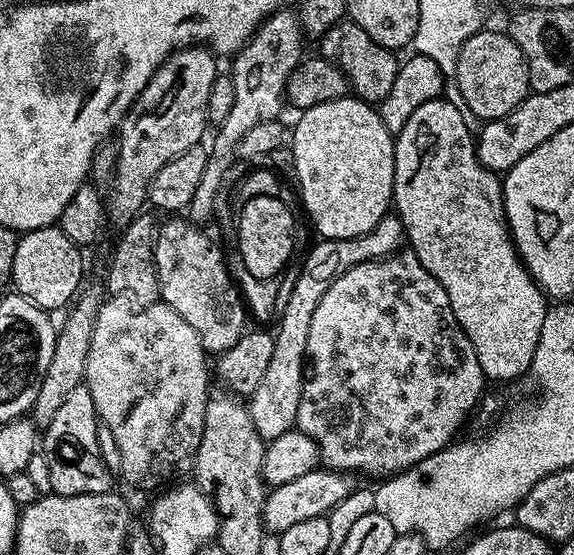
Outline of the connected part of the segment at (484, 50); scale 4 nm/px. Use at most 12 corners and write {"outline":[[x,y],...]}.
{"outline":[[507,32],[470,35],[454,84],[481,122],[502,119],[531,90]]}

